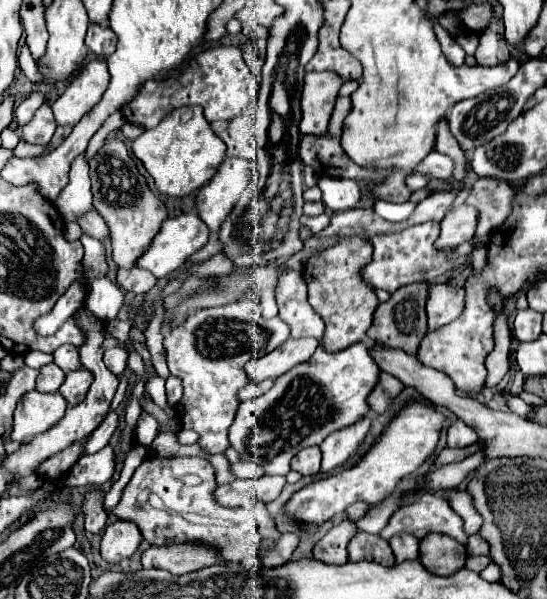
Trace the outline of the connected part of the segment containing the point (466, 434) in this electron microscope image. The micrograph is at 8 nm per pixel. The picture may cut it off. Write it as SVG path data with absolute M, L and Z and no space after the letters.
M460 420L454 422L452 428L448 428L448 446L450 448L466 448L466 446L472 446L476 440L478 440L476 432Z

